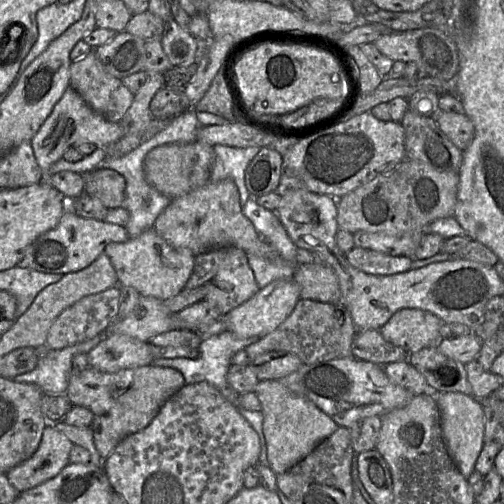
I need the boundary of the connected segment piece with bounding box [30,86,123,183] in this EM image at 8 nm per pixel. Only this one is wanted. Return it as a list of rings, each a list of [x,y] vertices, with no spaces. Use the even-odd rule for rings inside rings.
[[[69,86],[30,142],[36,161],[42,171],[42,181],[49,183],[51,166],[62,159],[70,147],[83,142],[90,142],[98,147],[107,147],[117,142],[122,136],[121,123],[110,122],[96,113],[77,91]]]

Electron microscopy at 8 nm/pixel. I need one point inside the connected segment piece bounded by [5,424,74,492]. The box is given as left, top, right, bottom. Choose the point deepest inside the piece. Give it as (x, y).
(52, 455)

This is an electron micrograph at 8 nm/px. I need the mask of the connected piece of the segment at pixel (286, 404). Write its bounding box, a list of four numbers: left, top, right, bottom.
[254,380,339,475]

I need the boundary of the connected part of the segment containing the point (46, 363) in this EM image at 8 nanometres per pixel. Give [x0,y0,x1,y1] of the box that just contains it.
[13,335,102,395]

